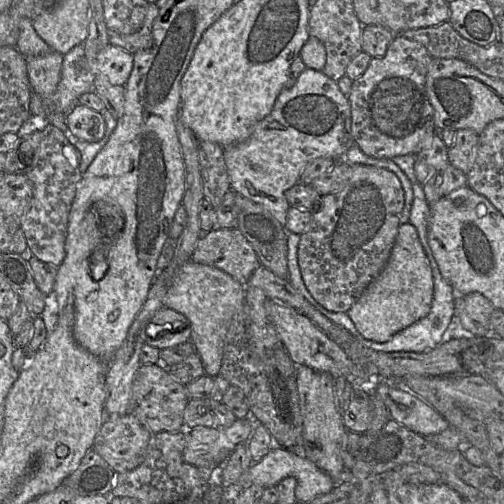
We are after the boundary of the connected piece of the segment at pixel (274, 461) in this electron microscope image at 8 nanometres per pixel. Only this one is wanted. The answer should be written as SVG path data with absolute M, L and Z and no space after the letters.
M273 447L262 460L252 463L249 470L238 483L237 491L250 485L258 485L263 488L277 486L277 484L286 477L294 477L297 480L295 498L296 502L300 503L311 502L329 493L335 487L335 483L330 476L320 470L312 461L304 457L299 450Z

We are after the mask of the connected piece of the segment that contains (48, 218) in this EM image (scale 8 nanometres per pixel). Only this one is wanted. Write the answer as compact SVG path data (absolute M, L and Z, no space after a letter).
M52 124L42 130L41 143L32 169L26 173L33 184L33 198L22 218L21 230L28 245L28 253L36 259L59 266L66 255L65 240L68 218L76 193L77 183L82 177L78 169L76 149L65 133Z

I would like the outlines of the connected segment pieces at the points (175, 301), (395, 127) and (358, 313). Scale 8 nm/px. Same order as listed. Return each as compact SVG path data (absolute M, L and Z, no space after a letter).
M189 260L181 266L164 297L167 308L183 314L190 322L191 340L207 376L219 374L227 331L234 316L243 310L244 294L245 286L228 273Z
M395 35L383 57L372 57L366 71L353 80L347 96L354 143L367 156L392 159L416 155L436 128L434 109L426 93L426 75L433 57L419 42Z
M409 223L400 224L386 265L347 314L364 338L384 343L428 314L433 300L433 290L432 269L417 230Z

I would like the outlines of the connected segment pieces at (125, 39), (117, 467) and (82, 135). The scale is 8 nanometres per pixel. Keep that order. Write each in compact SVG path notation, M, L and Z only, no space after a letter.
M149 4L146 16L141 27L132 34L110 33L109 44L124 49L132 54L151 46L153 23L160 8Z
M129 413L107 416L94 439L92 449L116 474L128 472L144 461L151 435Z
M77 104L66 115L65 121L72 135L88 142L101 140L106 132L103 115L81 104Z

